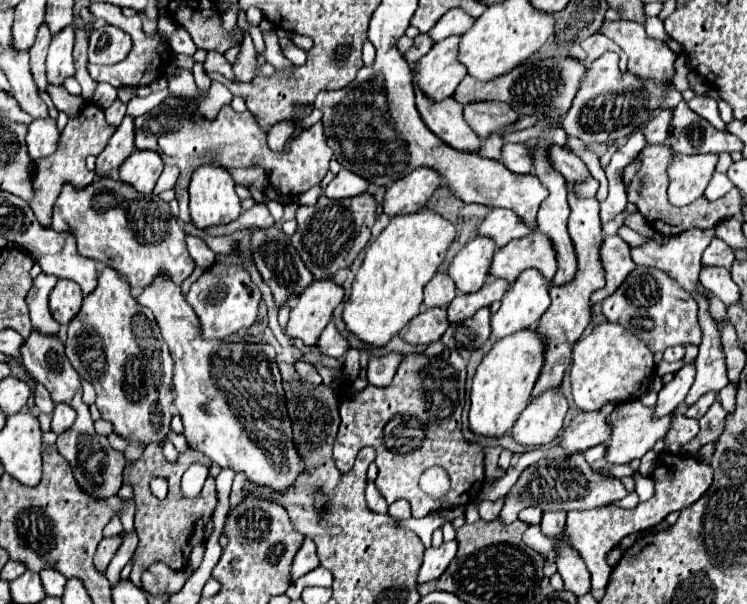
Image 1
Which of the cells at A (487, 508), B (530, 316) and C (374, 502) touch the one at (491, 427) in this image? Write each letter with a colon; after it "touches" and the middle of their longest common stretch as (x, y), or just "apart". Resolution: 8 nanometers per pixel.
A: apart
B: touches (515, 333)
C: apart

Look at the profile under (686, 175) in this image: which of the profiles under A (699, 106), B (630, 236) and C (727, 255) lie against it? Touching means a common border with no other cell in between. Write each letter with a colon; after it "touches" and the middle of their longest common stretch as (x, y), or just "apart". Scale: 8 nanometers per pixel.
A: apart
B: apart
C: apart

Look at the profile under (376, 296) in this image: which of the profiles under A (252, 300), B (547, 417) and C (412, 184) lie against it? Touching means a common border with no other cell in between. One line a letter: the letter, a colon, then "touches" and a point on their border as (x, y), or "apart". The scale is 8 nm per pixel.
A: apart
B: apart
C: touches (407, 214)

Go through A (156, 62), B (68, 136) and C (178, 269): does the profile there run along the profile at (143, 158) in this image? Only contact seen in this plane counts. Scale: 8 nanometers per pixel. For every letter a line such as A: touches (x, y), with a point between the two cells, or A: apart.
A: apart
B: apart
C: touches (132, 187)

